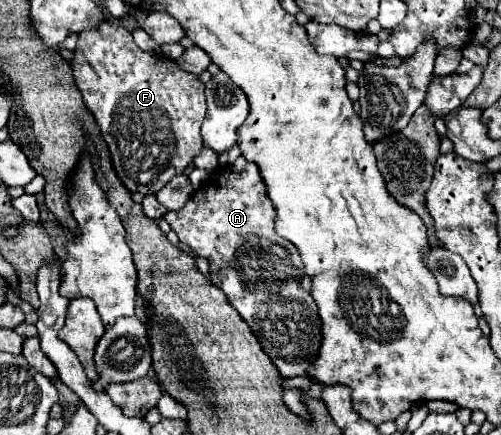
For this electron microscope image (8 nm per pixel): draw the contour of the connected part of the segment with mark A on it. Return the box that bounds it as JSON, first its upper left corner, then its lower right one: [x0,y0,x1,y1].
[164,156,320,378]

